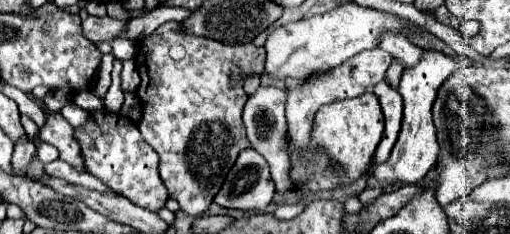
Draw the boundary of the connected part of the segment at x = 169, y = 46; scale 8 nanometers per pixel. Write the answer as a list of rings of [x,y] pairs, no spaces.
[[[169,21],[159,25],[151,35],[137,41],[135,63],[141,75],[137,97],[143,107],[139,131],[159,155],[159,175],[169,191],[169,197],[177,199],[181,211],[185,211],[191,217],[199,217],[213,203],[239,151],[249,147],[245,127],[241,123],[241,107],[245,105],[247,95],[243,91],[243,81],[241,79],[235,81],[231,77],[231,69],[239,67],[241,75],[261,73],[265,65],[265,49],[253,43],[225,45],[207,37],[189,35],[187,31],[181,29],[181,23]]]

